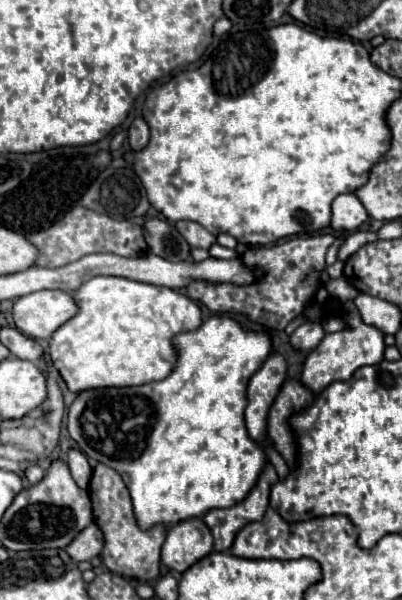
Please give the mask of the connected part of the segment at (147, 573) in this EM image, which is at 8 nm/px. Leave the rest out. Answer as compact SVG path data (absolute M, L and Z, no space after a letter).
M98 464L94 468L92 480L90 480L90 498L94 502L94 522L104 534L104 548L102 548L102 562L104 566L122 576L136 576L138 580L154 580L160 572L160 548L166 538L164 526L154 526L150 530L140 530L134 522L132 514L132 502L130 494L126 490L126 484L118 476L118 472L110 470L108 466Z

